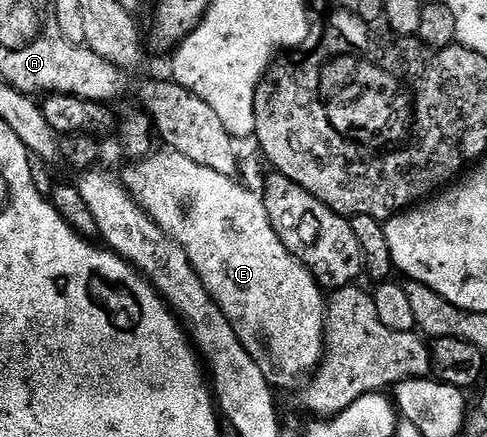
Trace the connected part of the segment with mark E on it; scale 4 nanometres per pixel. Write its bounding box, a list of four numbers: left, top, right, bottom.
[121,150,327,376]

